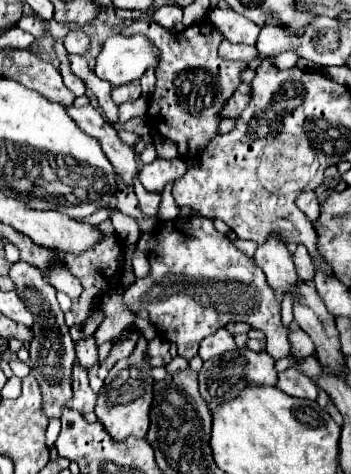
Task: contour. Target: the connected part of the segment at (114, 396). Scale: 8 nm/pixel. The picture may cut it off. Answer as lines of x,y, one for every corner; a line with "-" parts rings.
140,336
136,342
136,348
132,356
120,360
114,364
110,374
104,380
104,386
96,400
96,416
108,430
108,434
116,440
124,440
126,436
138,436
144,438
150,426
150,408
152,408
152,366
146,360
146,348
148,342

